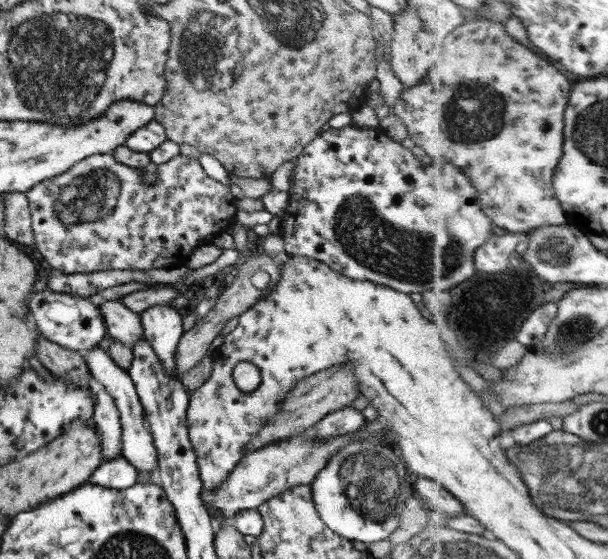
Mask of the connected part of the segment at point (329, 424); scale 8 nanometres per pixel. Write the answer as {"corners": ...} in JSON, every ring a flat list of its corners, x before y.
{"corners":[[346,406,327,413,315,424,315,438,324,444,335,436,357,432,365,423,366,419,360,410]]}

